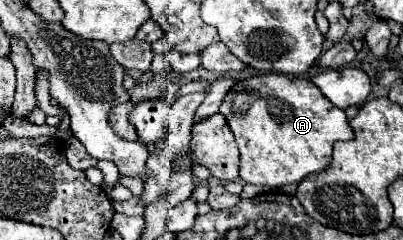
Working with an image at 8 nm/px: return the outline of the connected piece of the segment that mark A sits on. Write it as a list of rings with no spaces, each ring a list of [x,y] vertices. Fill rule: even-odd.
[[[264,74],[236,82],[224,96],[220,114],[238,142],[240,178],[270,188],[300,182],[304,176],[328,168],[332,144],[354,138],[346,114],[332,106],[308,78]]]

